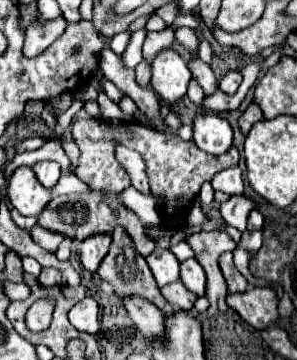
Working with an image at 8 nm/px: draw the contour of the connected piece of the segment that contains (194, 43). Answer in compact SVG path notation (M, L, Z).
M186 26L176 28L174 30L174 36L178 36L178 42L182 42L184 46L188 46L192 50L198 48L198 38L196 38L196 34L194 34L192 28L186 28Z

